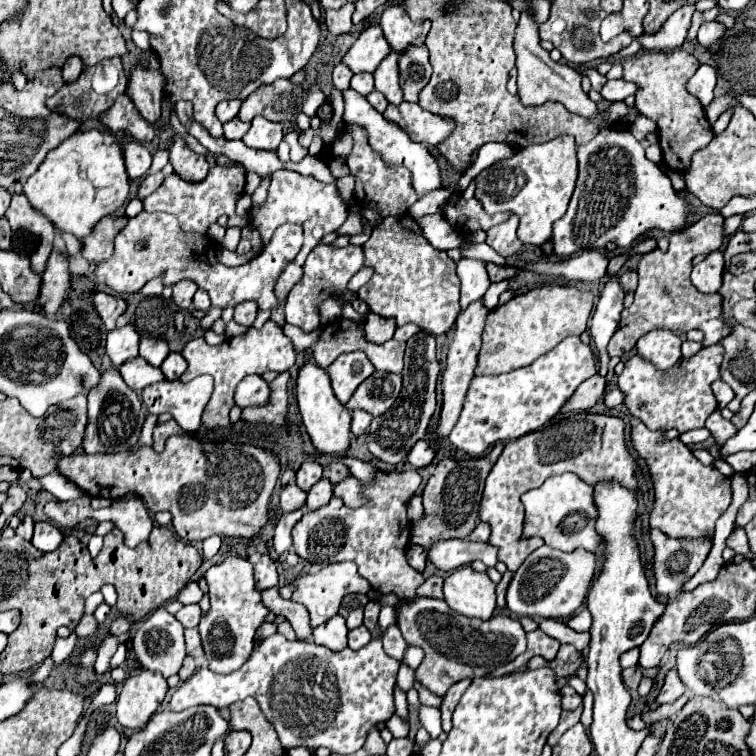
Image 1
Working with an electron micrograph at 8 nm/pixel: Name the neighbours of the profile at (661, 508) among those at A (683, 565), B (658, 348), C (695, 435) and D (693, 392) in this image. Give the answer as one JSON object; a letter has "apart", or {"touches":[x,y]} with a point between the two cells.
{"A":{"touches":[681,537]},"B":"apart","C":{"touches":[682,442]},"D":{"touches":[649,429]}}

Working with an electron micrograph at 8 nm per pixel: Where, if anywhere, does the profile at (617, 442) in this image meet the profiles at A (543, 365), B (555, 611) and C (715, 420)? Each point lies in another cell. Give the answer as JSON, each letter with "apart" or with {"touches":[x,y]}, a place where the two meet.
{"A":{"touches":[532,430]},"B":{"touches":[527,556]},"C":"apart"}

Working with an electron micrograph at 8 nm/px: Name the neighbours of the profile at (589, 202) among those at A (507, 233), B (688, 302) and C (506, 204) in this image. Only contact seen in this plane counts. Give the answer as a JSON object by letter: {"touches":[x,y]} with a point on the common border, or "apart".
{"A":"apart","B":{"touches":[678,229]},"C":{"touches":[571,193]}}

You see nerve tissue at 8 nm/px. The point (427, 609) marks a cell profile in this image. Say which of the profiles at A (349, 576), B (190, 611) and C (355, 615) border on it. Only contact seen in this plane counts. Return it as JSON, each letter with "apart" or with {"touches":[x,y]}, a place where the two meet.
{"A":"apart","B":"apart","C":"apart"}

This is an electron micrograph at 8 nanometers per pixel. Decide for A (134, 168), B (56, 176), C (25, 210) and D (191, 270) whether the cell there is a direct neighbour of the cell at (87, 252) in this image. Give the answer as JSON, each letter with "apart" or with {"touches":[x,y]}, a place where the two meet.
{"A":"apart","B":{"touches":[95,225]},"C":"apart","D":{"touches":[112,242]}}

